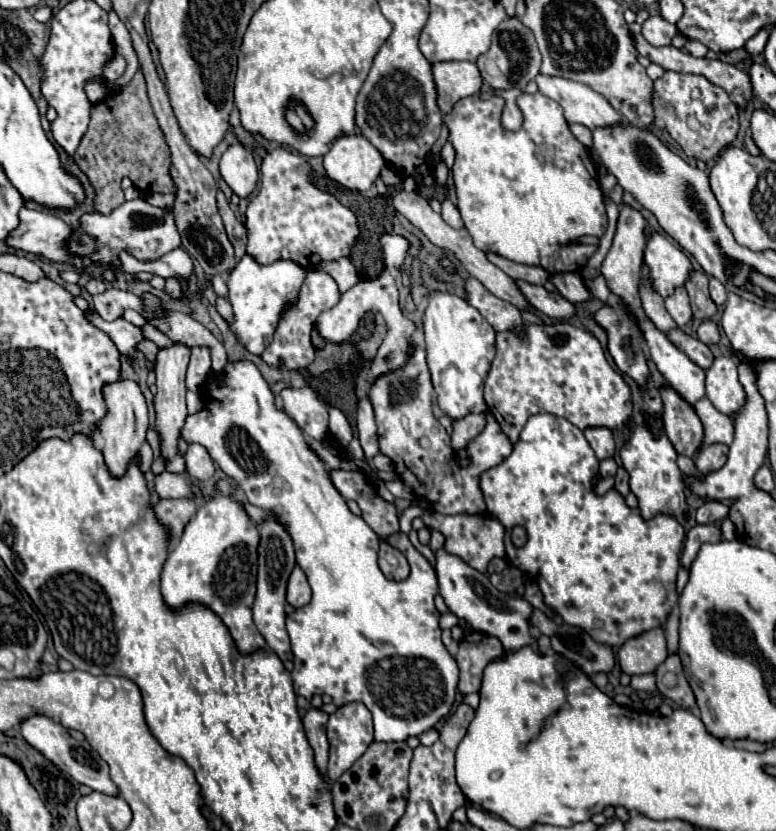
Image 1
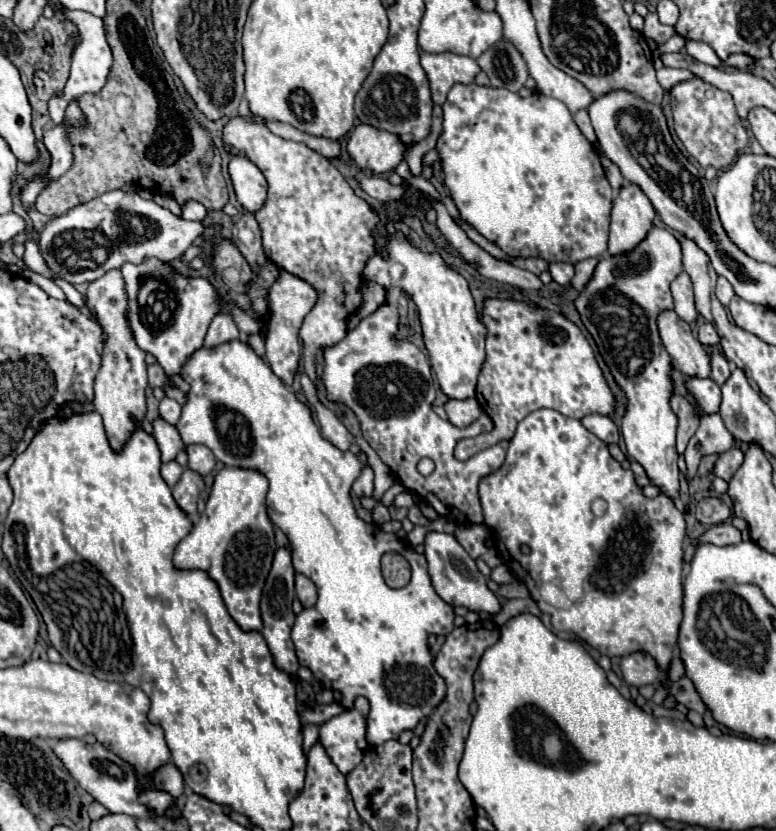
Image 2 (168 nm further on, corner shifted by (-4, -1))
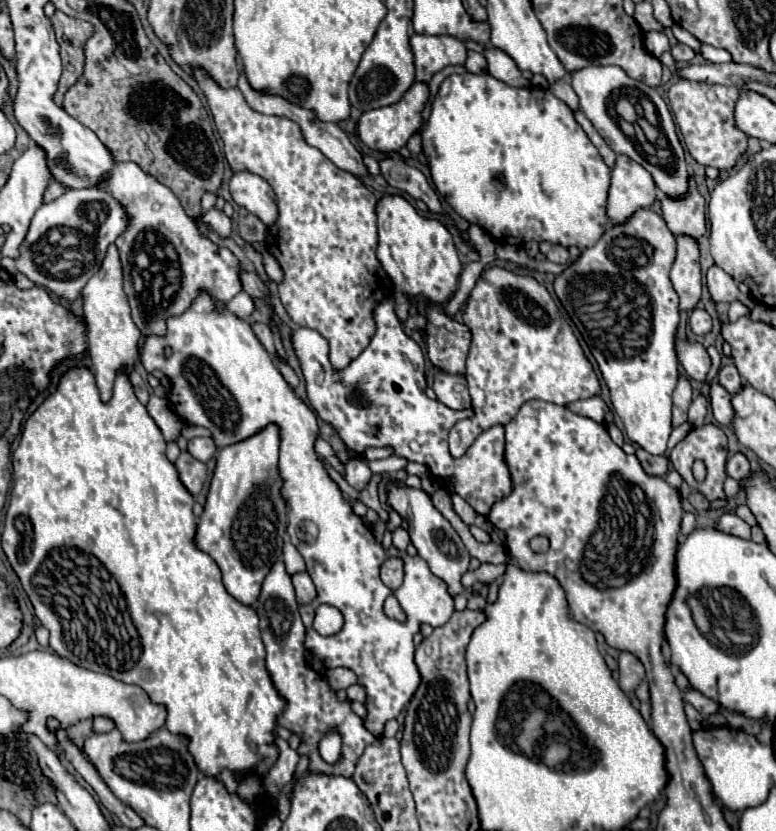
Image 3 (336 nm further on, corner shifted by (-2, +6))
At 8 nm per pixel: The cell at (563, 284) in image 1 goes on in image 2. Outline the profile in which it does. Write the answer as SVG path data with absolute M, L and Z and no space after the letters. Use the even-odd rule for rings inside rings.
M552 262L550 264L550 274L554 278L554 282L558 282L562 288L570 288L572 284L572 278L574 278L574 266L572 264L556 264Z

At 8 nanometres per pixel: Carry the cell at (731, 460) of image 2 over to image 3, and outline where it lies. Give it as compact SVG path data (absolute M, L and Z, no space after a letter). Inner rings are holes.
M736 453L736 455L732 455L732 457L728 459L726 471L728 471L728 475L730 475L732 479L736 479L736 481L744 481L744 479L748 479L748 477L752 475L750 463L748 463L748 459L746 459L742 453Z

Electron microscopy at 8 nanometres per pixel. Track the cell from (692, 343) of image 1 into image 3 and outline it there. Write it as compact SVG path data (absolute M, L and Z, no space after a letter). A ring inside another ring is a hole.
M728 363L726 367L720 369L718 379L720 379L720 385L726 387L726 391L728 391L730 395L736 395L736 393L744 387L744 379L740 377L738 369L736 369L732 363Z

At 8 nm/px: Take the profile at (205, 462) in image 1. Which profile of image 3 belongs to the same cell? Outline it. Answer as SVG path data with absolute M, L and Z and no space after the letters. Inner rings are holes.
M196 437L196 439L188 441L188 453L190 453L192 457L196 457L198 461L206 463L206 461L216 453L216 445L214 445L214 441L208 439L208 437Z

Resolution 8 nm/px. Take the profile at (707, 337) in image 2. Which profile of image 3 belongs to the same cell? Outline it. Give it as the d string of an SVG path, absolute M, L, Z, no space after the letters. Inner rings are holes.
M692 309L688 321L690 321L690 327L696 335L706 335L712 329L712 319L704 309Z

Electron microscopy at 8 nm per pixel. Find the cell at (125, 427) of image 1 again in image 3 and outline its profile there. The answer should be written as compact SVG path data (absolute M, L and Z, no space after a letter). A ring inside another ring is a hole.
M116 245L108 247L100 271L92 275L90 281L86 283L82 291L82 301L84 301L84 321L88 327L90 359L92 359L92 369L96 373L96 385L100 389L102 401L108 401L112 395L116 373L124 365L128 373L134 369L134 359L138 357L138 339L140 339L140 331L132 321L130 305L122 289L122 265Z

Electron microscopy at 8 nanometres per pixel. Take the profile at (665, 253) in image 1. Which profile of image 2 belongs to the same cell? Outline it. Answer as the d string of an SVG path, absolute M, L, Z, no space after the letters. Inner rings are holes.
M654 226L630 254L626 252L622 256L608 256L600 260L592 280L576 300L584 326L594 336L604 362L628 396L620 428L628 456L646 470L650 484L660 488L660 492L672 500L680 498L676 452L678 420L668 404L672 396L672 358L660 342L656 316L660 310L672 308L670 284L680 272L680 242L668 230Z

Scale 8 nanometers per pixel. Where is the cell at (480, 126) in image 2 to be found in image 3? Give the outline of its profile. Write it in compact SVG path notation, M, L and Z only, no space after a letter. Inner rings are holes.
M462 73L462 75L450 75L442 81L430 109L428 121L422 125L422 151L428 159L430 165L430 177L436 185L436 191L444 197L444 201L466 221L482 227L486 233L490 233L496 241L508 243L508 245L522 245L526 241L550 241L550 243L560 243L564 247L576 245L578 249L586 249L602 237L602 233L608 229L610 219L606 215L606 197L608 197L608 187L610 187L610 167L602 161L598 149L590 143L582 127L574 121L572 109L556 99L548 89L538 89L538 87L528 87L528 89L516 89L506 85L504 81L498 81L490 77L490 73Z

